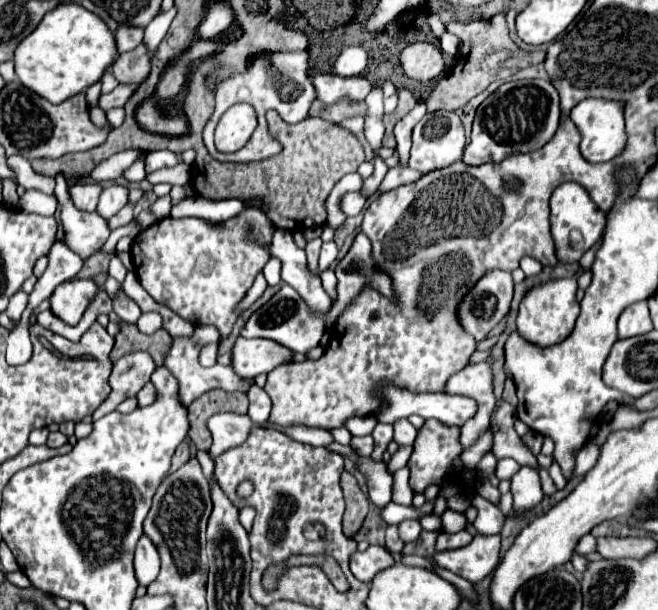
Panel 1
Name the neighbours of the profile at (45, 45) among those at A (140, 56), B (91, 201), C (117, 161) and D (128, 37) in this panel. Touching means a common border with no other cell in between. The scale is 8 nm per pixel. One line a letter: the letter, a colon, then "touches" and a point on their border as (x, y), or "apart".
A: touches (114, 60)
B: apart
C: apart
D: touches (115, 43)

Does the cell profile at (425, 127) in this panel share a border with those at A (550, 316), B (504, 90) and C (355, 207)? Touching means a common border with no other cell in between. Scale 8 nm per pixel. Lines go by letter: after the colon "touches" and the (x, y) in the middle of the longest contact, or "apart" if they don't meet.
A: apart
B: touches (463, 152)
C: apart

